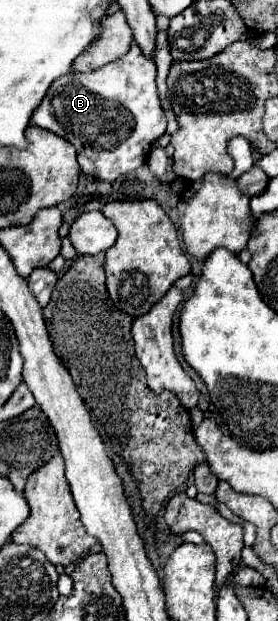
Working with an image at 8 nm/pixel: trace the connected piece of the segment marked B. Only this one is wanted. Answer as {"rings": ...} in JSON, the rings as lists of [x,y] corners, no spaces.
{"rings":[[[133,43],[127,55],[103,65],[101,69],[95,69],[91,73],[69,73],[49,87],[43,103],[33,113],[31,123],[71,141],[77,149],[81,171],[95,177],[97,181],[111,183],[119,175],[143,165],[149,151],[153,149],[153,141],[157,141],[165,133],[165,115],[159,105],[155,87],[155,63],[141,53],[137,43]]]}

